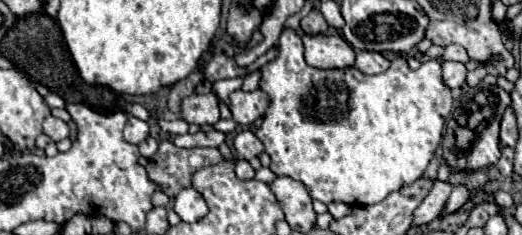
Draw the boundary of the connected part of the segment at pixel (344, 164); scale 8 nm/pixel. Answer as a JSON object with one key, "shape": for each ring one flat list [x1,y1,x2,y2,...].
{"shape":[[295,30,281,32,277,46,279,54,261,68,259,88,269,96,269,106,263,114,263,124,255,132,271,156,269,168,277,176,289,176,301,182,311,198,323,204,345,202,349,206,377,204,387,194,423,176,441,144,445,118,453,108,453,96,441,78,441,64,437,60,423,62,419,70,411,70,405,58,397,58,387,72,369,76,355,66,331,70,309,66,303,58,301,36]]}

